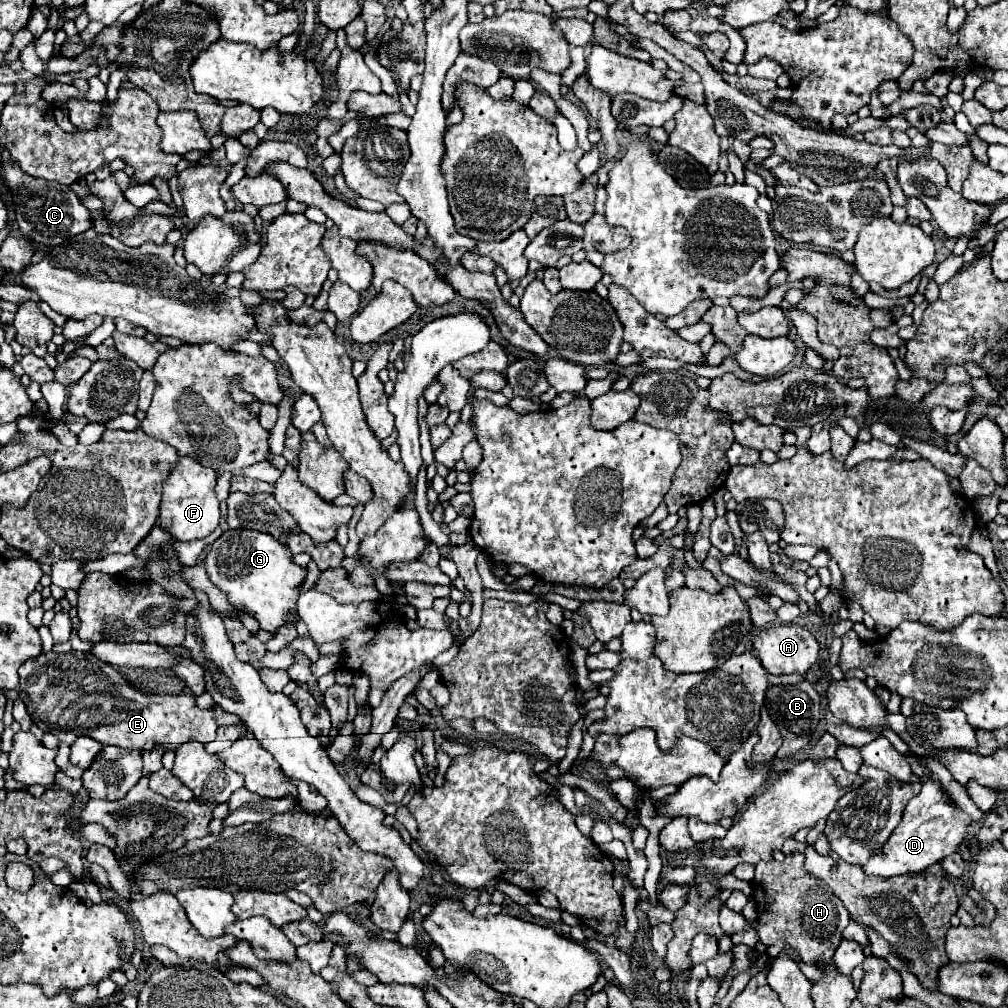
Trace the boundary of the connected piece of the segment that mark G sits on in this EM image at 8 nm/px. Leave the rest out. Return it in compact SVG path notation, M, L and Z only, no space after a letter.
M227 530L215 542L205 560L209 580L227 592L229 602L245 614L259 618L263 630L275 632L285 624L285 614L295 612L299 584L305 578L305 568L291 562L291 552L273 536L255 530Z

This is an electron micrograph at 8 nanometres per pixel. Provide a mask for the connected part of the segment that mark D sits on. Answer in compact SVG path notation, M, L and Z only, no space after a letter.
M929 778L923 782L923 788L917 798L909 800L901 824L893 830L887 846L883 846L883 856L871 858L863 870L871 876L899 876L909 872L921 872L927 866L941 862L945 856L957 852L957 846L963 842L967 826L971 824L971 816L963 812L947 794L937 778Z

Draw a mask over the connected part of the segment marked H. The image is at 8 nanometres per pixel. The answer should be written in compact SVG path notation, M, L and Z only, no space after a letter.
M793 852L785 856L783 862L769 860L755 866L755 878L751 880L751 886L757 902L757 918L761 922L759 940L766 946L772 946L785 936L785 942L799 952L805 964L819 966L833 958L841 942L841 934L851 922L851 916L831 888L807 874L803 864L805 856Z

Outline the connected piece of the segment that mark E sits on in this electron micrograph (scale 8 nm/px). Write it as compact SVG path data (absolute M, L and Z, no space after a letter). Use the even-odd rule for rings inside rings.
M43 652L37 658L29 658L27 662L23 662L23 666L19 668L19 676L21 676L19 698L25 702L33 722L41 730L55 734L67 746L79 734L89 734L99 742L123 748L185 744L189 740L207 744L215 740L219 728L215 720L215 710L199 708L191 694L179 696L143 694L131 688L127 680L112 665L95 658L91 652L67 652L67 654ZM73 666L75 674L71 674ZM79 666L83 666L81 672L77 670ZM107 681L119 681L115 682L119 698L115 698L115 690L107 686Z

